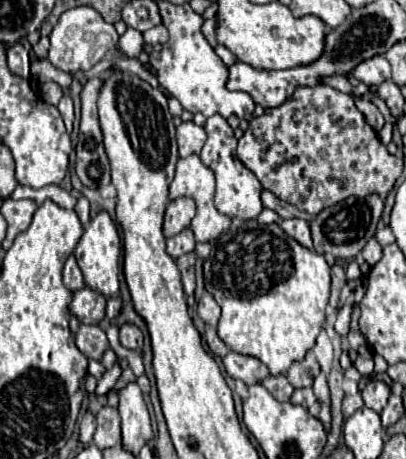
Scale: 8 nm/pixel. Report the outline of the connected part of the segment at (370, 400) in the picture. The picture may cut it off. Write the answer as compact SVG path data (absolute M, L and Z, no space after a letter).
M380 380L368 382L366 388L362 390L362 400L364 400L364 404L366 404L370 410L374 410L374 412L382 412L382 408L386 406L388 396L390 396L390 388L388 388L384 382L380 382Z

